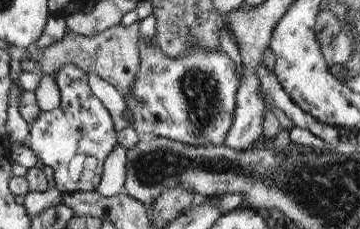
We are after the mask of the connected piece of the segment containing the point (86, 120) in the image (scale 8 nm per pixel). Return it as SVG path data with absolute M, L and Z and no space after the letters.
M65 63L54 78L61 92L59 106L35 118L27 145L45 168L50 169L50 179L61 193L96 191L102 180L103 162L118 144L111 111L91 92L87 74L81 67Z

